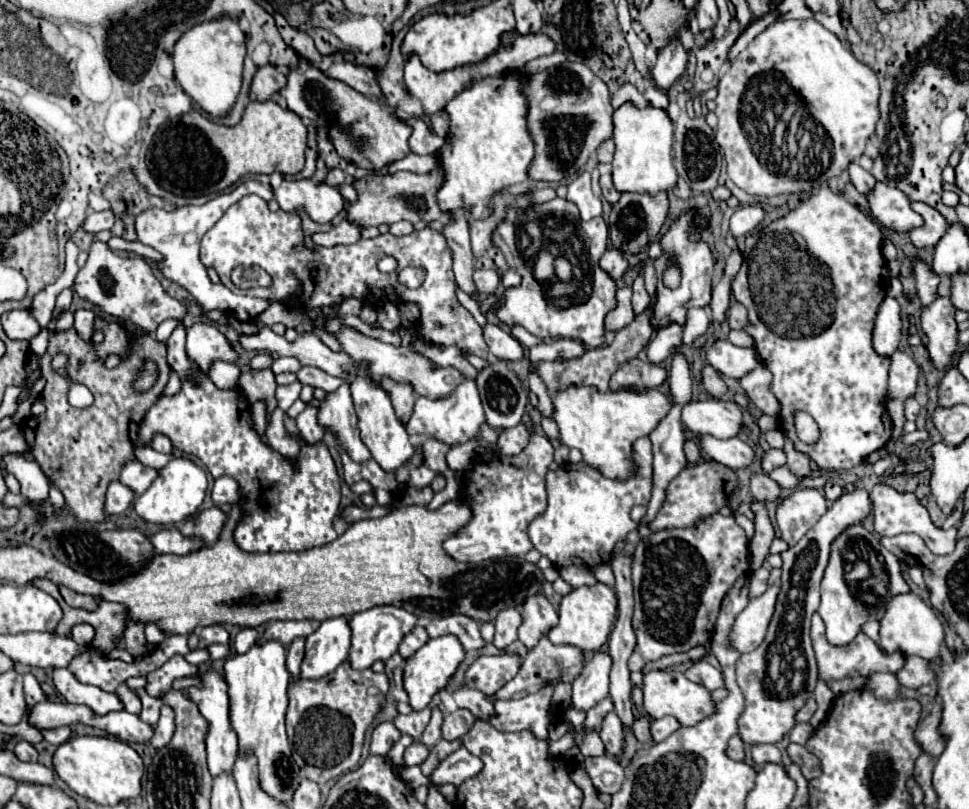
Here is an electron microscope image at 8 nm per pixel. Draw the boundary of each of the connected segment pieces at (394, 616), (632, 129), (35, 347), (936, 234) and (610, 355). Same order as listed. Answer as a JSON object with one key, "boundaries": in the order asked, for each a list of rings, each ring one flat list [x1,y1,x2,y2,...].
{"boundaries":[[[376,606,366,612,352,614,348,624,352,630,352,646,350,646,348,662,354,670,364,670,370,668,376,660,388,660,398,650,400,638,404,638,404,634,412,630,412,626,416,624,416,616,396,606]],[[624,102,614,110,612,140,616,144,616,152,612,160,612,176,616,190,656,194,660,190,672,190,676,186,676,170,670,156,672,132,674,126,666,110,652,104,640,110,632,102]],[[42,328,40,334,30,340,30,350,36,352,38,356,42,356,44,350,46,350,46,346,48,346,48,336,50,336,50,330,48,328]],[[912,202,912,210,916,210,924,218,924,226,908,230,908,238,916,248,926,248,926,246,936,246,938,240,944,236,948,222,938,210,932,210,932,206,924,202]],[[642,312,626,328,616,332,614,342,608,344,608,348,588,348,582,358,572,358,562,364,560,362,542,362,538,368,538,374,544,378,546,388,550,392,556,392,556,390,570,386,570,384,588,384,588,386,596,386,598,390,606,390,610,376,616,372,616,368,620,364,628,362,630,358,636,358,638,352,650,342,652,332,654,332,654,328,650,324,650,318,646,316,646,312]]]}

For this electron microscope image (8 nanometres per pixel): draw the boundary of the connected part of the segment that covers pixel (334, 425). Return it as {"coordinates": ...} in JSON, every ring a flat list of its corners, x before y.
{"coordinates":[[342,384,338,390,328,392,318,408,320,424,330,428,342,440,354,462,366,462,370,458,370,450,360,438,358,416,354,412,350,384]]}

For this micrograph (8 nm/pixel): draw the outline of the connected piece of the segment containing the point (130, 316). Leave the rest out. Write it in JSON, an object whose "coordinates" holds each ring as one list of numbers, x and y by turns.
{"coordinates":[[94,240,88,252,88,262,80,268,76,280,74,280,74,290,86,298,92,304,98,304,108,316,116,320,128,320,122,322,122,326,130,330,142,330,142,332,156,332,158,324,176,318,182,320,186,314,186,306,174,298,170,298,160,282,154,278,150,266,146,264,144,258,122,258,114,254,106,242]]}

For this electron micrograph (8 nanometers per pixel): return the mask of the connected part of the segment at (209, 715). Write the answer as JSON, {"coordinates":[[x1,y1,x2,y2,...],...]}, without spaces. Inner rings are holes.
{"coordinates":[[208,668,206,672,202,674,196,674,200,676,200,686,190,686,190,688,182,688,182,694,192,700,200,714,206,718,208,722,208,732,206,732,206,750,208,750,208,768,210,768,210,774,216,776,216,774,222,774,222,772,230,772,232,770,232,764,236,760,236,754,238,754,238,736,232,728,232,722,230,722,230,696,228,696,228,682,224,678,222,672,216,672,214,668]]}

